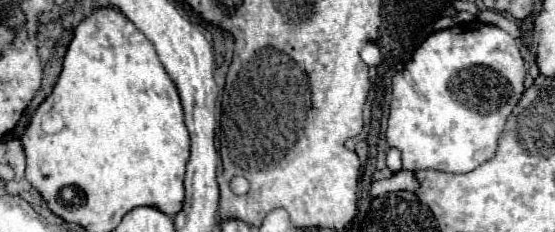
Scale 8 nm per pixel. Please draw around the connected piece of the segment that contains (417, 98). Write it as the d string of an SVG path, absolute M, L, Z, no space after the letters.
M467 23L451 29L431 33L413 57L405 63L403 71L391 77L391 103L387 119L387 145L401 151L403 169L411 171L445 171L469 173L481 163L489 161L497 151L497 139L505 121L523 95L525 67L517 39L495 25Z

